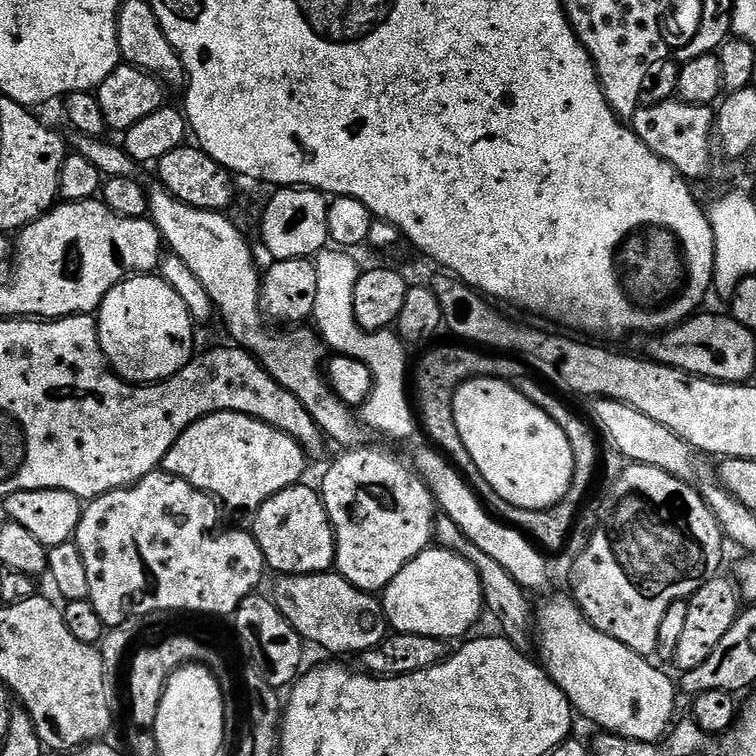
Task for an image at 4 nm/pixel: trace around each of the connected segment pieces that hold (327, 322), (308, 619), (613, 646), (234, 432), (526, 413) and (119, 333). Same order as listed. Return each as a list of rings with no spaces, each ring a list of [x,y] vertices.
[[[344,250],[316,253],[314,263],[318,270],[318,298],[314,298],[311,319],[316,320],[315,331],[333,353],[360,360],[370,370],[372,393],[362,406],[363,423],[371,431],[373,428],[392,440],[408,440],[418,432],[418,416],[410,399],[409,349],[395,331],[367,332],[358,326],[358,318],[354,318],[354,286],[362,268],[356,265],[352,256],[355,255]]]
[[[333,570],[331,572],[315,572],[313,576],[281,575],[276,589],[270,592],[271,599],[276,601],[280,613],[288,619],[290,626],[299,634],[300,639],[309,645],[317,644],[328,652],[356,652],[363,654],[376,648],[389,635],[390,625],[384,617],[384,605],[371,592],[355,588],[345,576]]]
[[[564,594],[564,596],[548,596],[541,602],[541,604],[537,603],[534,608],[534,628],[538,633],[538,648],[540,644],[541,656],[539,656],[539,659],[542,661],[544,671],[547,672],[549,678],[552,679],[553,682],[555,682],[566,694],[566,698],[572,703],[573,709],[575,709],[579,715],[581,712],[590,723],[597,724],[597,726],[600,727],[600,730],[603,730],[604,732],[613,732],[615,736],[630,738],[631,740],[637,740],[638,742],[654,744],[663,740],[664,737],[668,735],[674,724],[672,715],[676,712],[676,690],[678,694],[678,688],[677,685],[676,688],[672,685],[671,678],[668,677],[662,669],[655,668],[655,666],[652,665],[653,661],[649,659],[649,657],[634,654],[634,650],[630,650],[630,646],[622,646],[622,642],[610,638],[610,634],[602,634],[587,618],[585,618],[582,614],[582,610],[576,605],[575,600],[568,594]]]
[[[215,412],[194,422],[180,435],[178,442],[174,442],[174,446],[170,446],[162,468],[171,476],[182,478],[186,482],[190,482],[190,486],[208,493],[221,505],[229,504],[232,508],[255,510],[270,498],[274,498],[274,494],[301,483],[305,479],[304,467],[307,464],[310,464],[310,460],[304,455],[303,446],[294,438],[290,438],[290,434],[246,414]]]
[[[477,375],[466,381],[454,394],[452,409],[454,410],[454,422],[458,426],[458,434],[470,458],[474,458],[474,466],[490,482],[490,486],[506,502],[510,502],[519,508],[534,510],[535,512],[547,512],[566,494],[572,485],[574,478],[574,450],[570,450],[570,442],[566,434],[554,422],[549,413],[526,398],[516,388],[515,383],[506,380],[497,380],[495,375]]]
[[[137,274],[128,277],[108,291],[98,309],[96,330],[100,333],[100,348],[113,372],[129,384],[143,386],[169,380],[192,359],[192,315],[186,310],[186,302],[158,274]]]

